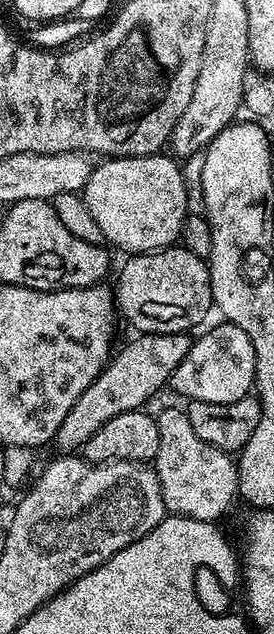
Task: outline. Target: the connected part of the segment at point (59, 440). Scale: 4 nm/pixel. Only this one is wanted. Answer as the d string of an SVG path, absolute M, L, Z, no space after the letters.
M142 332L137 335L122 351L115 353L110 361L106 363L100 373L96 376L96 380L92 380L92 384L88 384L88 388L76 400L76 404L72 404L72 408L68 412L68 416L64 416L64 424L60 424L60 428L54 434L52 443L53 449L58 449L57 453L62 456L70 456L75 452L81 451L82 445L93 436L100 428L104 428L104 424L108 420L112 420L112 416L120 416L124 412L132 412L133 410L141 410L147 404L146 401L157 392L163 385L169 383L170 377L176 372L176 368L184 360L184 356L188 356L190 344L192 341L189 333L184 334L156 334L153 332Z

